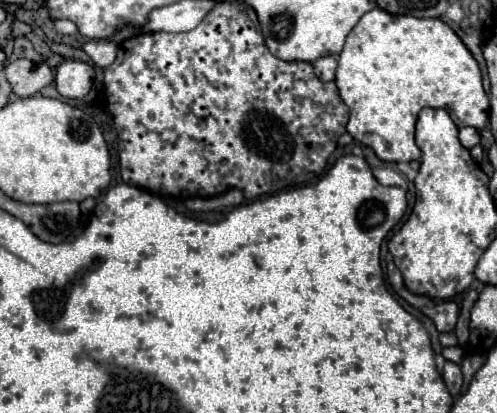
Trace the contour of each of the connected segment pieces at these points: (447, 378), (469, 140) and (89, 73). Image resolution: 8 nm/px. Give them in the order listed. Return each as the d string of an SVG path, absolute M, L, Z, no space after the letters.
M446 361L444 371L442 371L442 377L444 377L444 383L446 383L448 391L456 397L460 393L460 387L462 387L462 371L460 371L460 365L458 363L452 363L452 361Z
M463 127L459 129L459 140L465 148L470 149L480 143L480 134L473 127Z
M66 61L56 69L56 89L62 97L84 97L94 83L94 67L84 61Z

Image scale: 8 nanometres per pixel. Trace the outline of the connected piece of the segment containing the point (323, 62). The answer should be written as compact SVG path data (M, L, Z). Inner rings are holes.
M334 55L320 57L318 61L314 61L314 71L316 71L316 77L318 77L320 81L334 81L336 65L338 65L338 59L336 59Z

